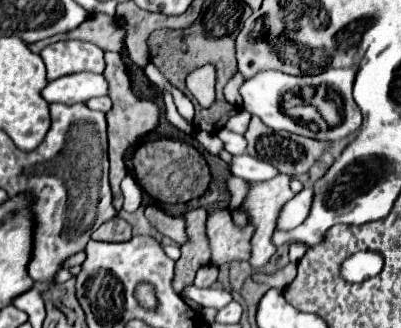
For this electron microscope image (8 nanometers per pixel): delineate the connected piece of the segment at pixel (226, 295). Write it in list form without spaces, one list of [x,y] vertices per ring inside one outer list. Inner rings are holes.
[[[190,285],[190,289],[184,291],[186,297],[190,297],[192,301],[196,301],[202,307],[212,307],[212,309],[222,309],[224,305],[228,305],[232,301],[230,291],[222,289],[222,287],[208,287],[208,289],[198,289],[194,285]]]

